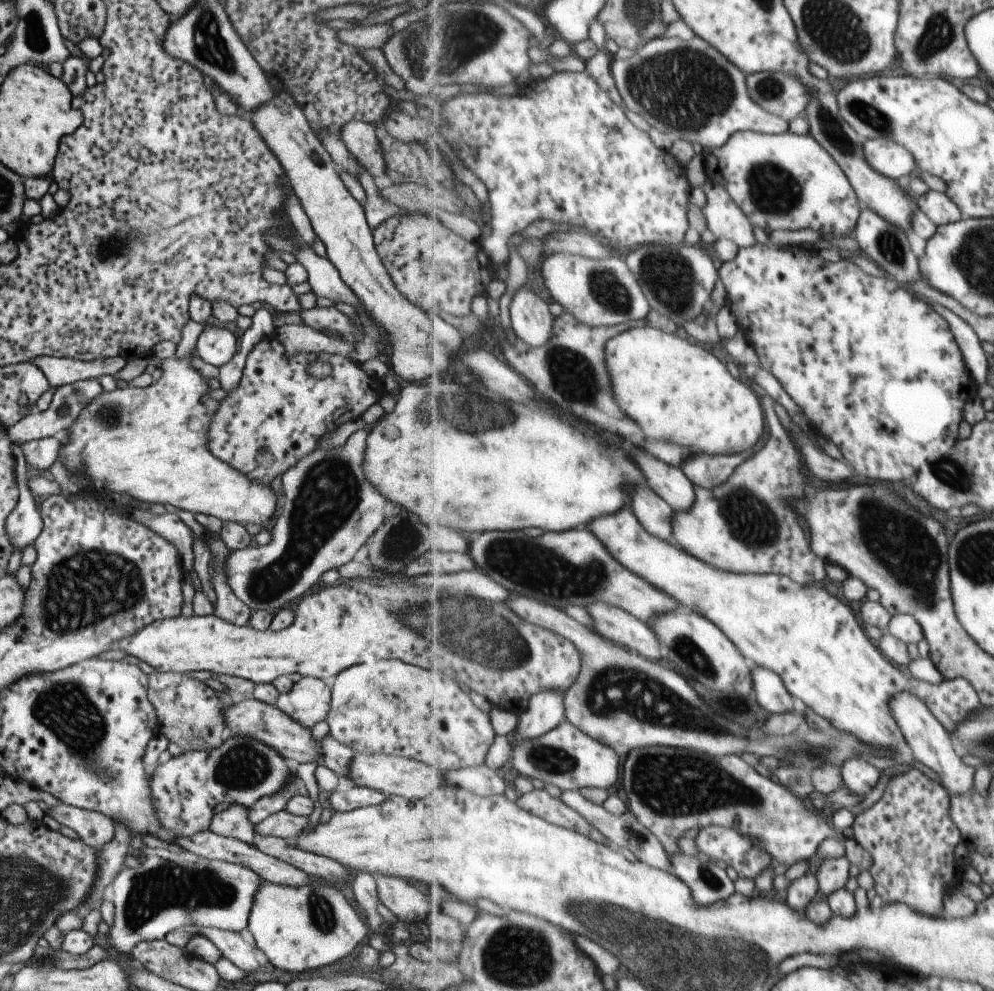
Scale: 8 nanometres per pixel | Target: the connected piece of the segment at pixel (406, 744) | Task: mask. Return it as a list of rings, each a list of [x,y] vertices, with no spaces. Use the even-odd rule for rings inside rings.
[[[399,660],[361,663],[338,672],[329,687],[327,734],[354,753],[399,755],[432,769],[440,766],[446,773],[485,765],[497,740],[491,712],[477,708],[468,691],[439,670],[421,670]]]

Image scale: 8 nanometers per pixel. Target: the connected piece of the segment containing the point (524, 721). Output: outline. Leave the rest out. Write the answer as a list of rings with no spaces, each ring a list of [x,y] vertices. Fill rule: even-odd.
[[[541,691],[531,698],[528,709],[521,714],[517,730],[509,736],[515,743],[543,736],[566,720],[566,692]]]

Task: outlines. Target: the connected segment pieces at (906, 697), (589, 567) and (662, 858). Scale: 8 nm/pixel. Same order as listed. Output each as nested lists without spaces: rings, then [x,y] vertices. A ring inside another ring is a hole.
[[[901,691],[890,700],[890,709],[894,719],[906,738],[906,744],[913,752],[914,758],[936,772],[943,786],[956,793],[972,793],[975,769],[963,764],[961,754],[956,750],[954,740],[948,730],[939,722],[929,705],[911,691]]]
[[[573,528],[561,534],[545,532],[539,538],[527,536],[523,530],[521,532],[483,532],[479,538],[471,542],[470,555],[473,556],[477,568],[483,569],[495,582],[510,592],[536,598],[561,610],[569,605],[588,607],[594,602],[603,601],[621,607],[635,618],[649,624],[658,614],[674,611],[681,606],[677,599],[671,598],[659,587],[649,584],[644,578],[621,566],[611,556],[611,552],[601,544],[601,540],[597,540],[587,528]]]
[[[561,791],[560,799],[573,810],[576,810],[581,814],[583,818],[588,819],[597,830],[600,830],[616,848],[626,848],[632,853],[636,854],[636,858],[641,862],[649,863],[649,866],[657,868],[657,870],[672,872],[672,862],[668,858],[661,840],[659,840],[641,821],[637,820],[631,812],[627,812],[625,816],[618,817],[614,814],[607,812],[606,808],[602,805],[597,805],[587,800],[583,794],[579,791]]]

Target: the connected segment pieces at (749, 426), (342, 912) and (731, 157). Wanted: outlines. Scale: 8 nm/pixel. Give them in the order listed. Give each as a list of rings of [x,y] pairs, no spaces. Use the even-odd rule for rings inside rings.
[[[635,327],[610,338],[606,346],[606,363],[611,377],[614,399],[635,422],[641,424],[649,438],[675,440],[697,452],[713,457],[741,454],[755,448],[765,434],[763,414],[757,394],[725,368],[714,352],[693,344],[682,332],[671,334],[661,328]]]
[[[309,878],[310,883],[300,887],[261,881],[248,911],[245,929],[252,936],[257,953],[262,960],[287,972],[315,970],[339,962],[370,934],[337,888],[324,880]]]
[[[790,130],[780,135],[740,131],[729,138],[723,146],[708,149],[704,153],[708,180],[714,185],[724,186],[746,217],[767,236],[775,231],[803,229],[848,234],[846,238],[853,236],[863,208],[859,206],[856,190],[849,184],[845,172],[837,163],[832,154],[829,154],[813,135],[798,135]]]

